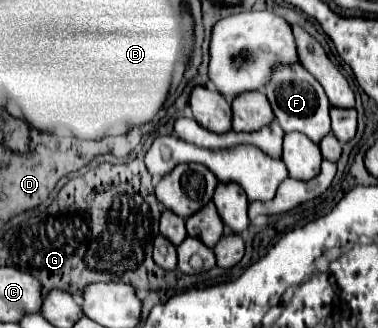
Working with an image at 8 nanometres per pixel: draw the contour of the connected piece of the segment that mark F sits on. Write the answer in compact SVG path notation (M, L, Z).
M293 65L293 67L277 67L273 71L273 81L267 85L265 95L269 103L273 105L275 119L283 127L285 133L299 131L307 135L311 141L319 143L325 135L331 133L331 123L329 123L329 101L317 83L315 77L309 77L305 73L303 65Z

